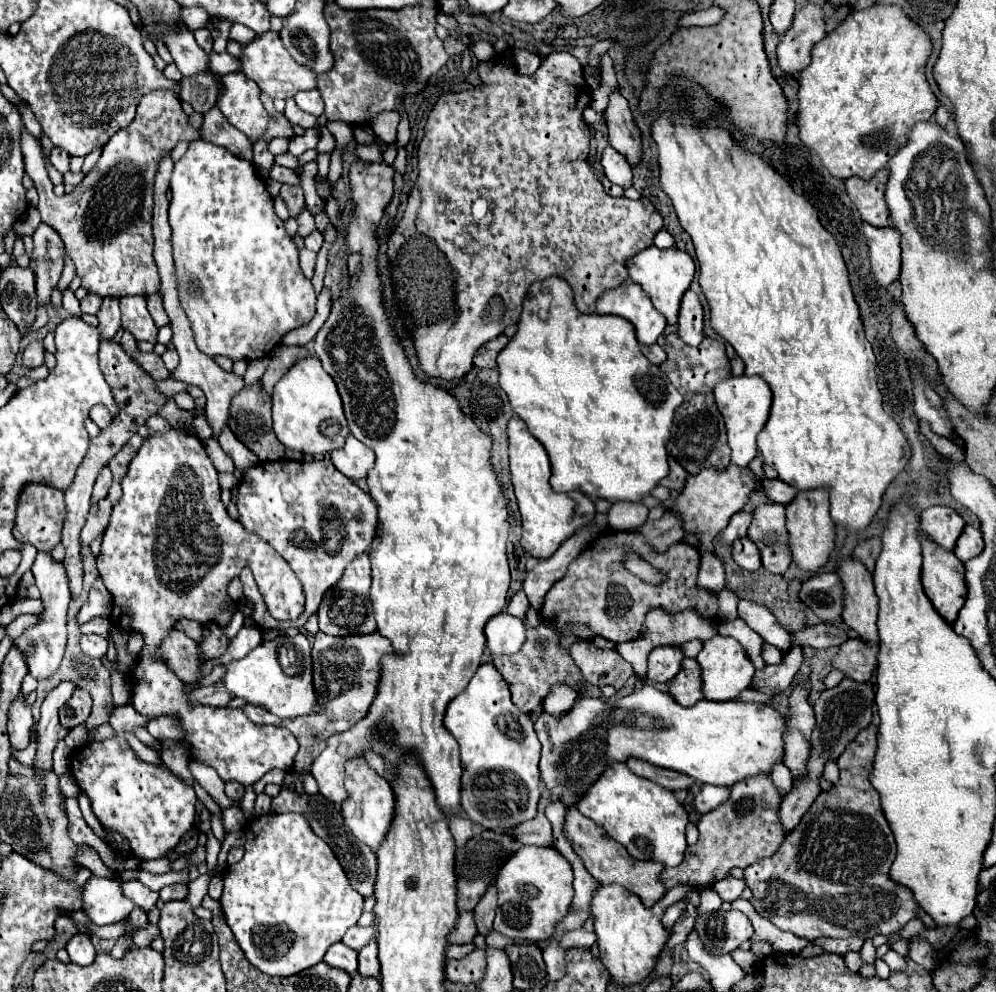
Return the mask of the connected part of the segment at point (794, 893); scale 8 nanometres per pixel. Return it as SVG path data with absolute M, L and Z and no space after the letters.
M870 724L864 728L838 758L840 782L828 792L822 792L810 810L802 816L800 824L786 834L776 856L760 860L744 870L744 878L750 878L752 906L764 918L768 918L780 930L792 932L806 940L816 940L822 936L830 938L872 938L876 934L892 934L906 926L908 920L918 916L918 904L910 888L894 882L890 878L890 866L896 854L892 830L884 818L880 796L872 788L868 776L872 772L876 754L876 734L878 728Z

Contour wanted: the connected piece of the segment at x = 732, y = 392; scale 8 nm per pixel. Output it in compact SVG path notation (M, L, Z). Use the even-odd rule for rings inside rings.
M728 376L720 380L714 386L714 398L716 406L724 418L726 432L728 432L728 444L732 448L732 462L738 466L748 466L748 462L756 456L756 436L764 428L770 412L772 392L770 386L762 376Z

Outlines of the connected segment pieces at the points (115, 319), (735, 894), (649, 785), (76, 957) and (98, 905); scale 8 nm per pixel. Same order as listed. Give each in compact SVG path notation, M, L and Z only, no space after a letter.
M112 296L104 298L100 312L96 316L100 320L98 324L100 338L112 338L120 330L120 300Z
M724 878L724 880L718 880L718 882L714 884L716 894L718 894L722 900L726 900L726 902L732 902L732 900L740 898L740 894L742 894L744 888L746 888L744 880L738 880L738 878Z
M612 764L592 784L578 804L578 810L600 824L610 838L620 842L636 860L658 860L664 866L678 866L686 850L688 814L676 796L660 784L636 776L626 764Z
M78 934L78 936L70 938L66 944L66 950L70 954L70 960L76 962L78 966L88 966L96 958L94 944L90 942L90 936L86 936L86 934Z
M90 878L84 884L82 902L88 918L98 926L122 922L135 908L134 902L124 896L122 882L110 878Z

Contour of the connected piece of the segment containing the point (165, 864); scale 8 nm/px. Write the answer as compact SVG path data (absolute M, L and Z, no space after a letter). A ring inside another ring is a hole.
M166 857L156 860L147 860L140 863L140 869L154 874L164 874L170 871L171 861Z

